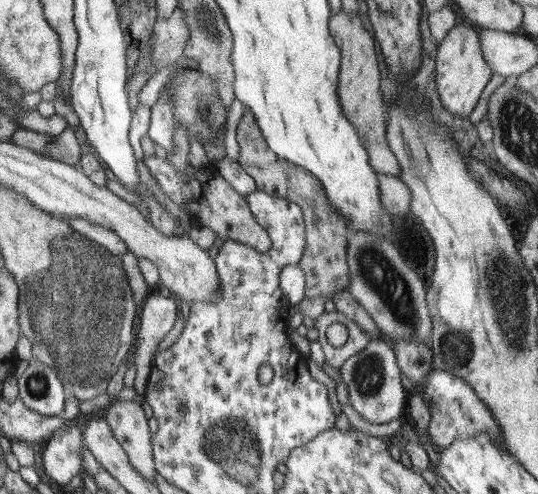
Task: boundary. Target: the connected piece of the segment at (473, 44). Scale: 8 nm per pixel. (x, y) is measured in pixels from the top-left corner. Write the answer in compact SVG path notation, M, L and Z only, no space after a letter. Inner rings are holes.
M467 22L452 27L439 43L436 58L436 85L446 109L460 117L470 115L493 74L483 56L478 28Z

